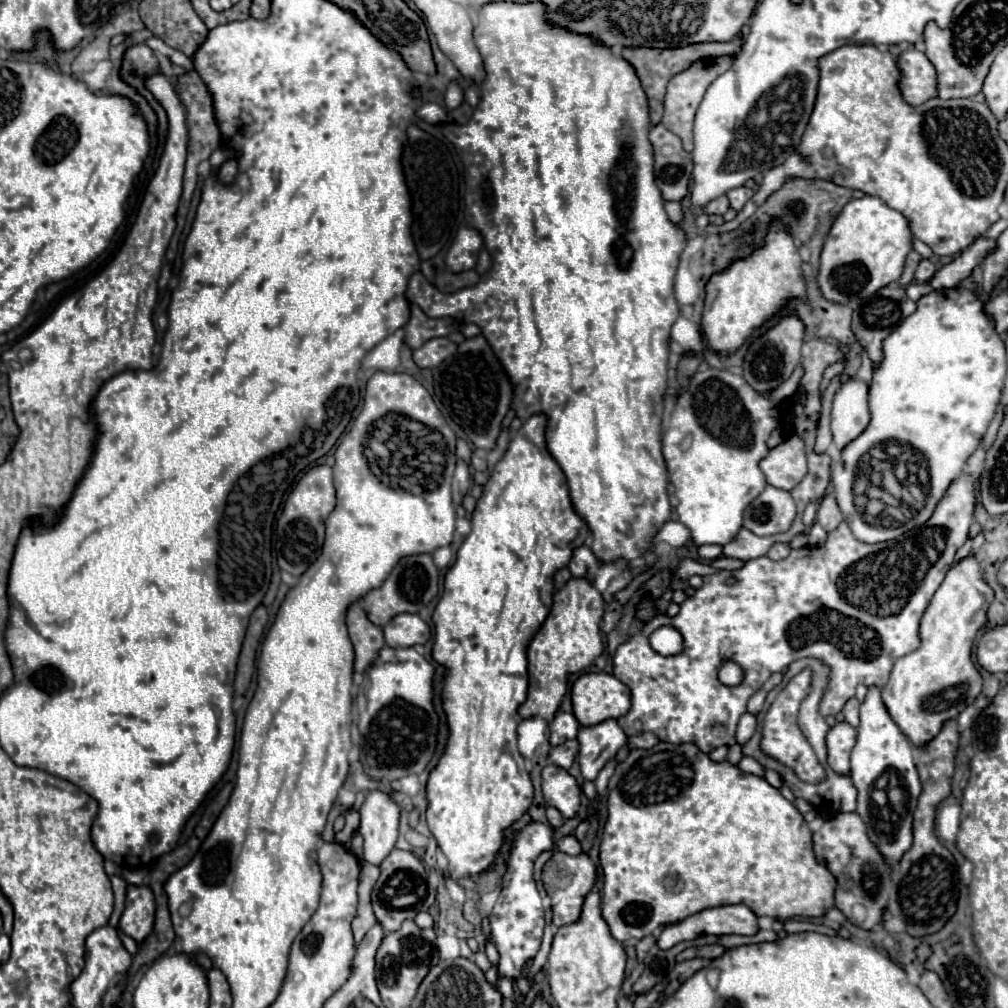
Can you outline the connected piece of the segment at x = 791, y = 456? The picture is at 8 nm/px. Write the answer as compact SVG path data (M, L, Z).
M790 437L778 447L770 449L770 453L760 461L760 469L770 485L792 491L808 473L802 439Z

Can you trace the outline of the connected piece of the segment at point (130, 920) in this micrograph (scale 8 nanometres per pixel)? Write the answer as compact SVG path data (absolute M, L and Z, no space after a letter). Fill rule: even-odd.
M128 887L126 909L120 917L120 929L136 943L142 943L154 925L154 895L150 887Z

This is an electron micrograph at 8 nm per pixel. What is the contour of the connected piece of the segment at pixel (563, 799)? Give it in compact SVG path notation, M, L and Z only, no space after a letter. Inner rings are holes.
M548 765L542 771L544 801L556 807L564 819L572 819L580 807L580 787L576 779L562 767Z

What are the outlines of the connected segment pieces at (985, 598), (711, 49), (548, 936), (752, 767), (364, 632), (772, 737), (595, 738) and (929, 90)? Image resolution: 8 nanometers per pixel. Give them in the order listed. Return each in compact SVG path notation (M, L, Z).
M966 557L948 571L924 611L918 633L920 647L894 661L890 681L882 687L882 701L914 747L926 747L948 719L956 719L980 695L982 677L972 663L972 645L976 631L986 623L986 609L992 599L994 591L984 583L978 561Z
M726 41L726 43L696 43L696 45L686 45L686 47L678 47L678 49L624 49L624 47L616 47L614 55L626 59L634 69L636 75L646 91L648 97L648 105L650 105L650 121L652 125L658 125L662 119L662 103L664 103L664 93L666 93L666 85L668 81L688 69L692 63L700 61L700 59L708 59L708 57L722 57L722 55L736 55L740 51L740 41Z
M548 907L545 910L545 920L546 920L546 926L544 928L544 935L542 939L542 944L540 947L540 950L536 954L536 956L533 959L533 963L529 968L528 972L528 978L529 981L532 982L532 979L534 975L544 966L544 964L548 960L548 956L550 953L552 941L553 941L553 932L551 929L551 919L552 919L552 910L550 907Z
M744 757L744 759L738 763L738 767L740 767L744 773L756 775L756 777L764 777L764 769L762 769L762 765L760 765L756 759L752 759L752 757Z
M356 601L348 607L346 625L348 625L348 633L352 639L354 651L356 651L354 673L362 675L364 669L374 661L378 651L384 647L384 635L382 635L380 627L370 623L364 609Z
M798 675L776 697L776 701L772 703L772 707L768 709L768 713L764 717L764 731L762 731L760 747L768 757L774 757L776 761L790 767L802 781L820 783L824 779L824 769L820 767L820 763L816 759L816 753L810 749L810 743L806 741L806 737L802 737L802 731L798 729L798 723L796 723L798 705L802 703L804 695L808 693L808 687L810 687L810 675Z
M608 719L594 727L580 727L578 743L580 771L584 779L596 779L606 761L612 759L618 753L618 749L626 743L626 733L622 733L614 719Z
M910 49L896 63L900 69L900 93L908 105L916 107L936 97L936 71L922 51Z

